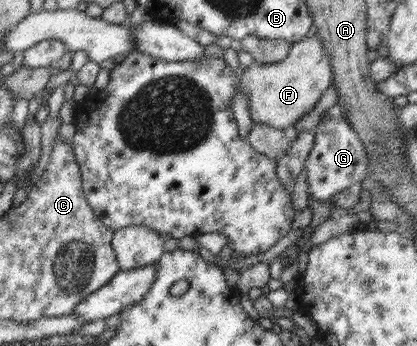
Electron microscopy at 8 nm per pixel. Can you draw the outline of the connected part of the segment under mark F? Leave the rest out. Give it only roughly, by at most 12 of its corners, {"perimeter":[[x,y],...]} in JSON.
{"perimeter":[[316,35],[236,76],[253,123],[293,130],[333,84]]}

